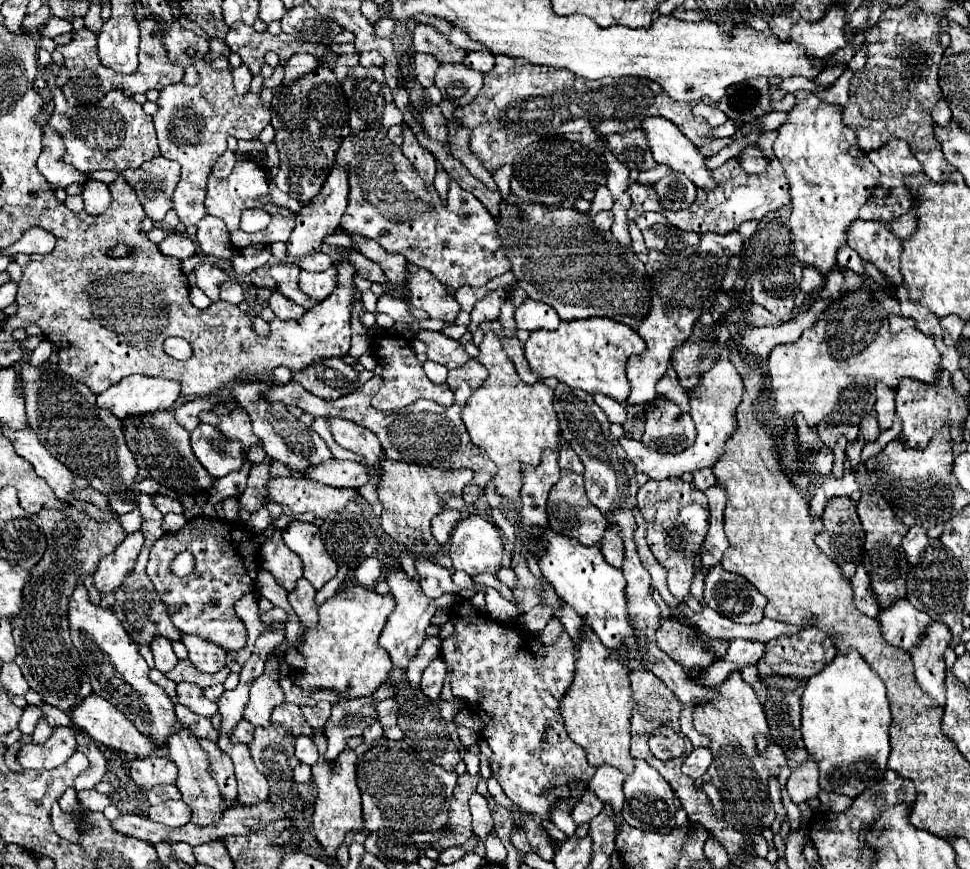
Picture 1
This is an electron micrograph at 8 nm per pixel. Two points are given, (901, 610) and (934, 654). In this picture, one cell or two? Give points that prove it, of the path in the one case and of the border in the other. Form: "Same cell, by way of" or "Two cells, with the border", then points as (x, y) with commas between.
Two cells, with the border (909, 652), (916, 648), (918, 641), (924, 636), (924, 631), (928, 628), (931, 620)

